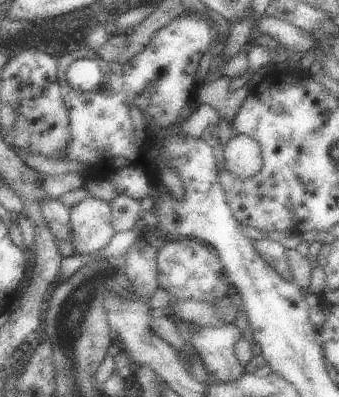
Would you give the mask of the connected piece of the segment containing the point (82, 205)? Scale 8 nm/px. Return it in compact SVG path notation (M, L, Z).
M88 195L69 208L74 254L88 254L104 248L116 234L111 202Z

